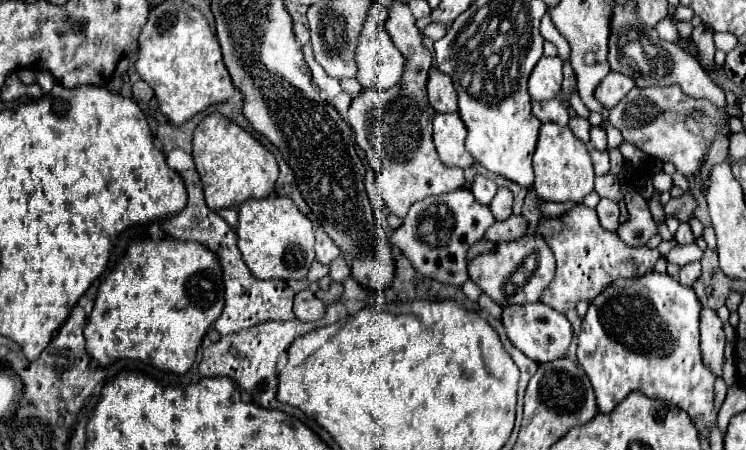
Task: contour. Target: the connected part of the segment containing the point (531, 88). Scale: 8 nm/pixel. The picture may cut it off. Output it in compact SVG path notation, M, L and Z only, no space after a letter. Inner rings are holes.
M542 56L528 80L528 92L532 100L552 100L562 86L562 62L558 56Z

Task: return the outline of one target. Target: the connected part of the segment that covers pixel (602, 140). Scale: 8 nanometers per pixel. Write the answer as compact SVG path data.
M592 126L590 128L590 144L598 150L598 152L604 152L606 150L606 132L598 126Z

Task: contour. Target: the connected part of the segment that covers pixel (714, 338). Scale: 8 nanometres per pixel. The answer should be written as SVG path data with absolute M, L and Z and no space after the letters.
M702 308L700 312L700 348L704 360L716 376L722 376L722 354L724 354L724 332L722 322L714 310Z

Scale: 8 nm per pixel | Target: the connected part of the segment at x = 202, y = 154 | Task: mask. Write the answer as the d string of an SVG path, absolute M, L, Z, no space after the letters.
M214 112L206 116L194 130L192 146L196 172L200 174L204 186L206 204L212 210L240 206L248 198L260 200L264 196L270 196L274 190L274 184L278 180L278 164L274 154L224 114Z

